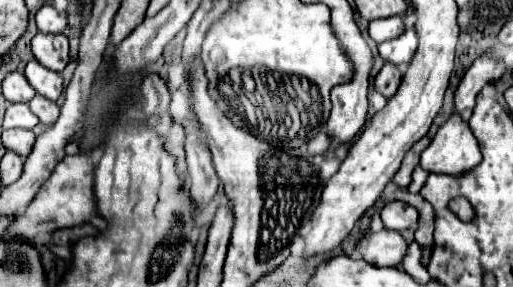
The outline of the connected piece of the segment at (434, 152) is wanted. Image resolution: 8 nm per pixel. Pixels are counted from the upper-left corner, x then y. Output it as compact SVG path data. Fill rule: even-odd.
M456 112L436 132L430 146L422 152L420 166L428 172L462 176L480 164L482 152L470 126Z

